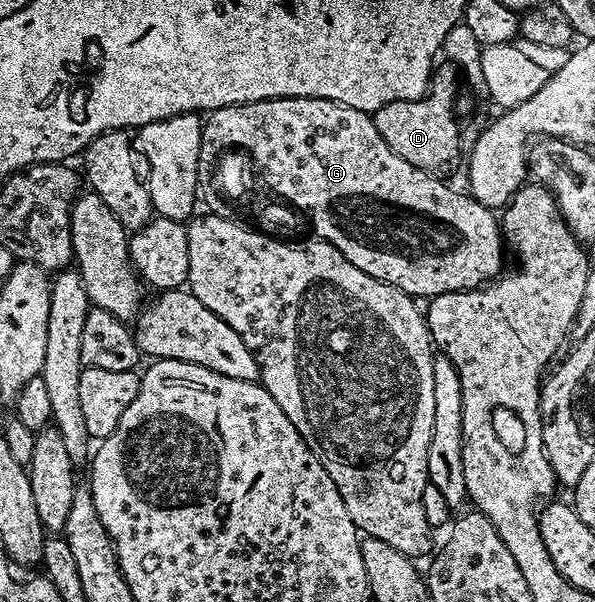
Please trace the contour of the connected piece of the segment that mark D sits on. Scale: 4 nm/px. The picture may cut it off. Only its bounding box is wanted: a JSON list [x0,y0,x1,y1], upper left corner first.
[373,59,461,175]

